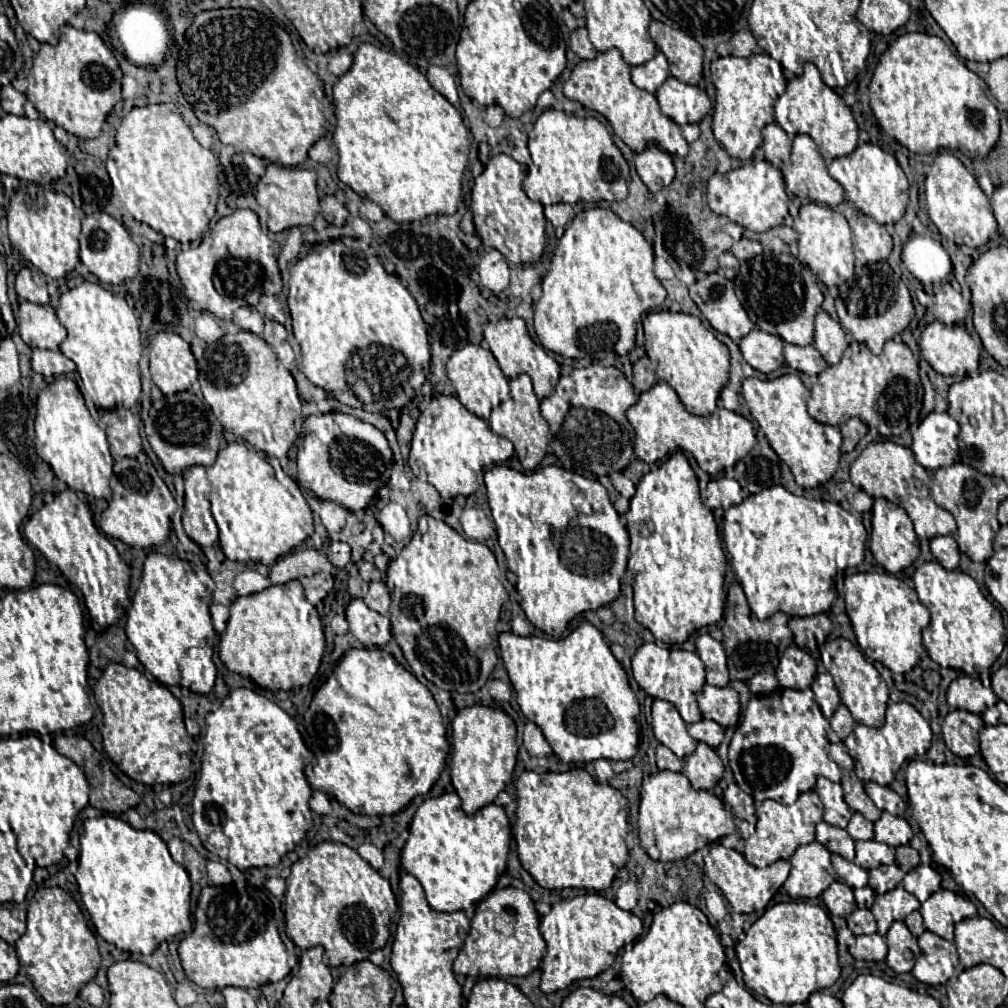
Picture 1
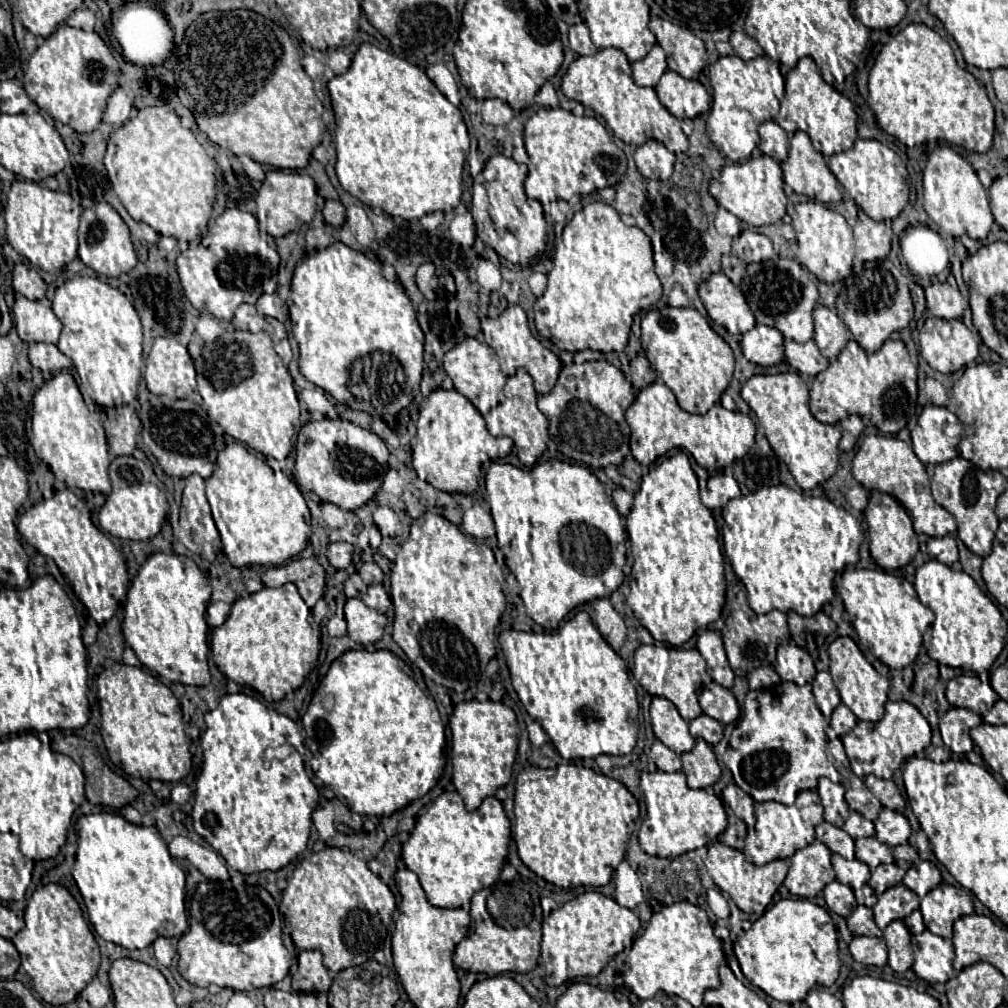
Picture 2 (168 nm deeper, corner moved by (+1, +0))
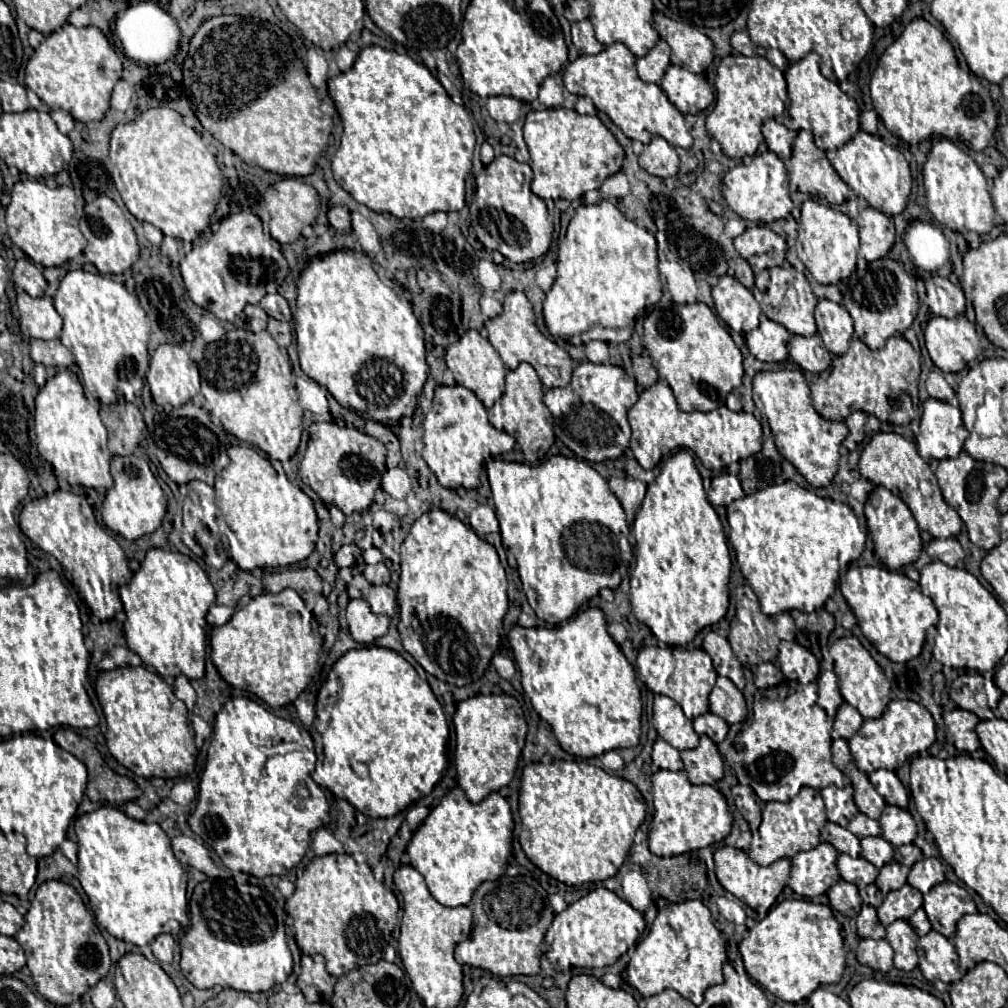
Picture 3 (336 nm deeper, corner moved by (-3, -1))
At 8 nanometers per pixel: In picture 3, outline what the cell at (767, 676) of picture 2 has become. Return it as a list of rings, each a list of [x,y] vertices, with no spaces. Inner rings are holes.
[[[761,663],[755,667],[755,685],[757,687],[773,687],[781,683],[785,677],[775,663]]]

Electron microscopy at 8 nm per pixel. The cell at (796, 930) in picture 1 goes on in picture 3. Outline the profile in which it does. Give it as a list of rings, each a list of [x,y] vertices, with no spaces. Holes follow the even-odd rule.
[[[787,899],[775,905],[763,921],[739,943],[747,973],[769,993],[783,1001],[799,1003],[819,985],[839,983],[845,969],[841,929],[827,905],[805,899]]]

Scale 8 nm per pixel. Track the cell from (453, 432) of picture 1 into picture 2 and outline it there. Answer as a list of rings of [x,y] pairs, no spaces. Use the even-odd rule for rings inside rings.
[[[435,390],[421,408],[417,420],[417,446],[413,468],[421,480],[443,492],[473,494],[479,486],[481,468],[505,458],[513,448],[511,438],[495,438],[487,432],[479,410],[457,390]]]

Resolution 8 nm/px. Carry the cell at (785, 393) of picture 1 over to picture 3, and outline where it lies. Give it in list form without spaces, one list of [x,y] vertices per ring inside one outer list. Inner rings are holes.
[[[799,369],[795,371],[759,371],[753,379],[755,407],[767,417],[779,453],[813,485],[827,487],[839,469],[839,447],[847,437],[843,421],[823,419],[811,405],[809,383]]]

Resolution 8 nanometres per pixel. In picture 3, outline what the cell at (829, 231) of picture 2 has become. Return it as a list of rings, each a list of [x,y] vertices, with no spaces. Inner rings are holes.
[[[807,199],[803,203],[800,214],[797,255],[801,263],[809,269],[809,273],[821,285],[839,283],[841,279],[849,277],[855,271],[855,261],[859,251],[859,235],[857,235],[855,221],[851,221],[841,211],[813,199]]]

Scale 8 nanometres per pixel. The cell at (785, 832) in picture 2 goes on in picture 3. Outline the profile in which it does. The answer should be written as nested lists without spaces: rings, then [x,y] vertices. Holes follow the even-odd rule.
[[[803,787],[791,801],[787,803],[765,803],[763,821],[759,825],[759,837],[753,837],[748,851],[749,857],[757,865],[771,865],[777,859],[791,859],[801,851],[809,851],[817,847],[817,833],[821,833],[825,817],[825,803],[821,799],[821,791],[813,787]]]

